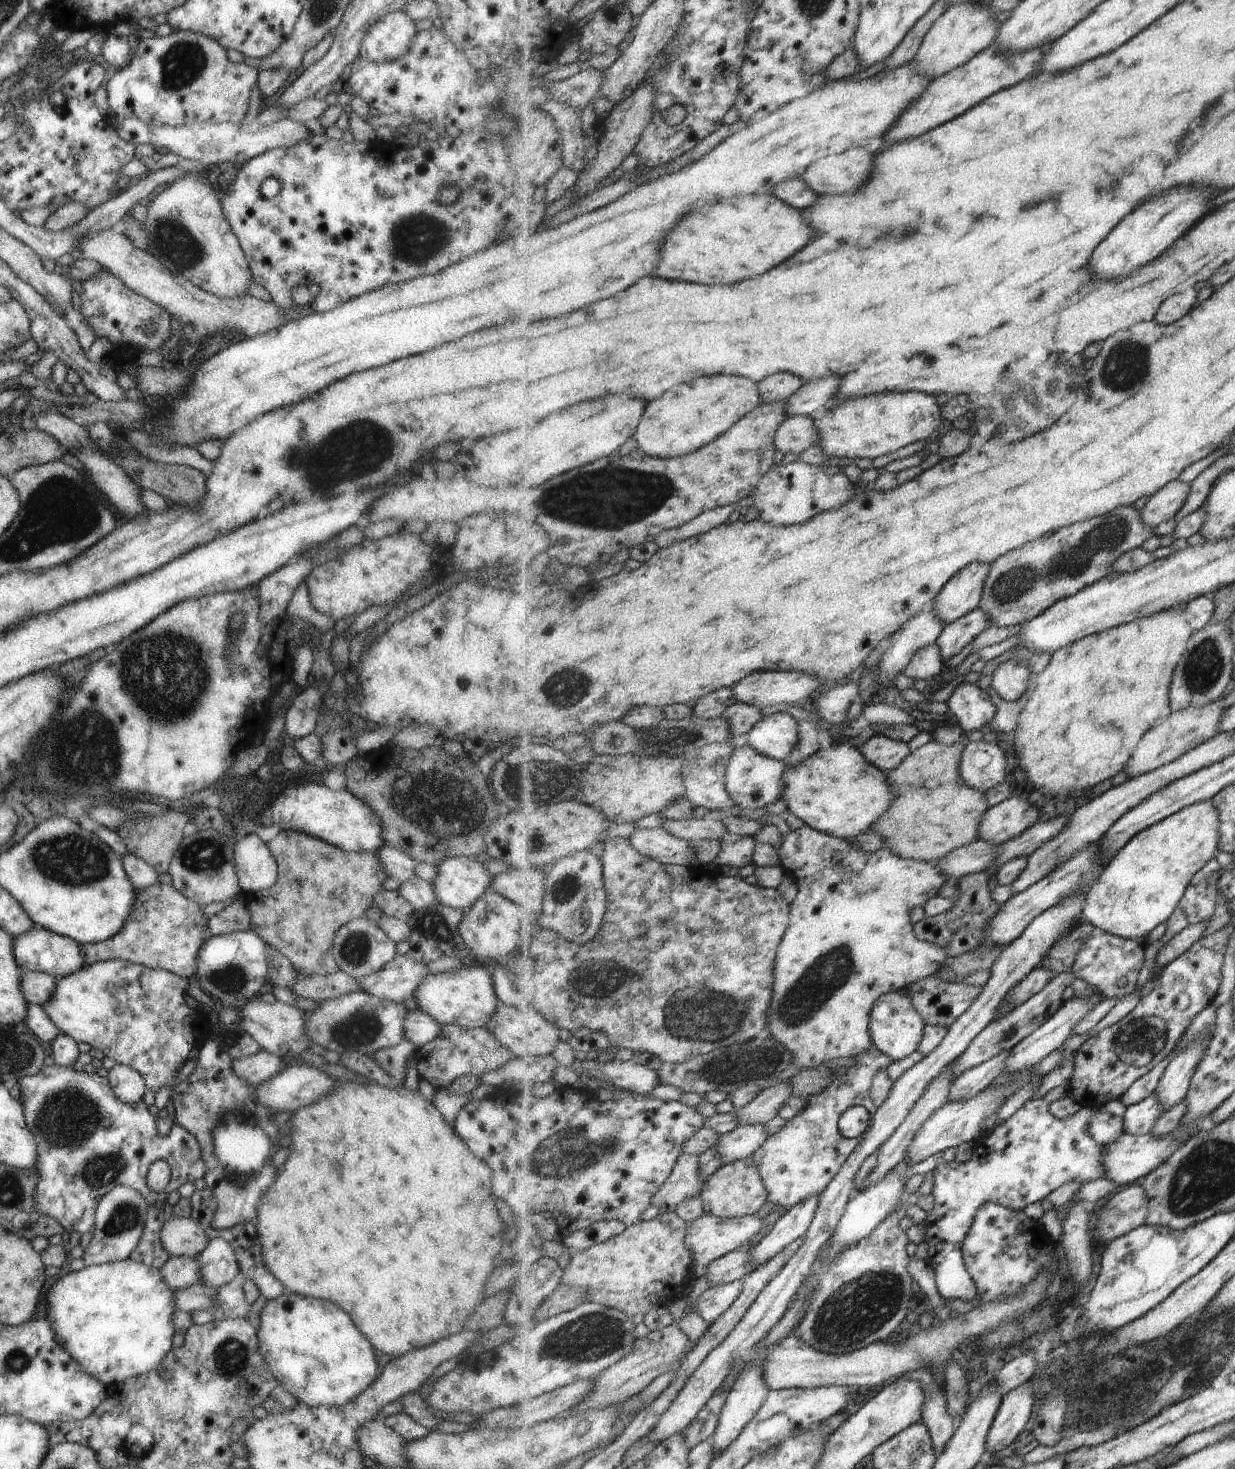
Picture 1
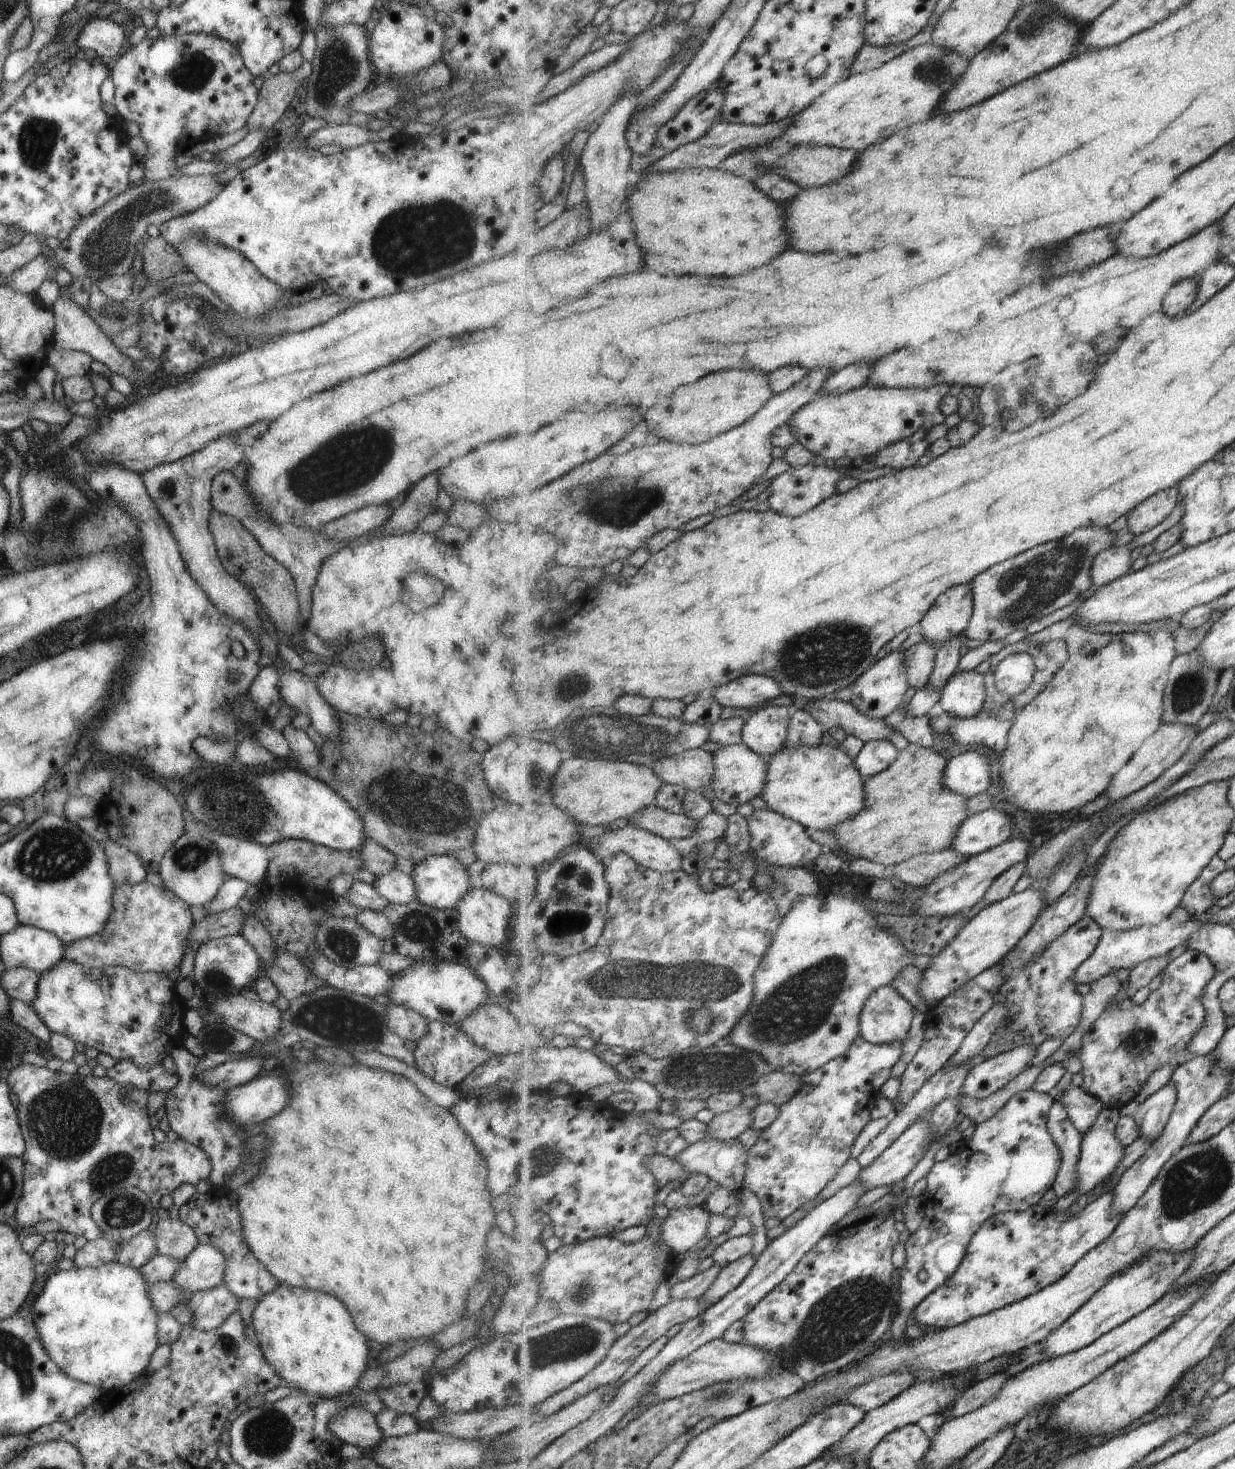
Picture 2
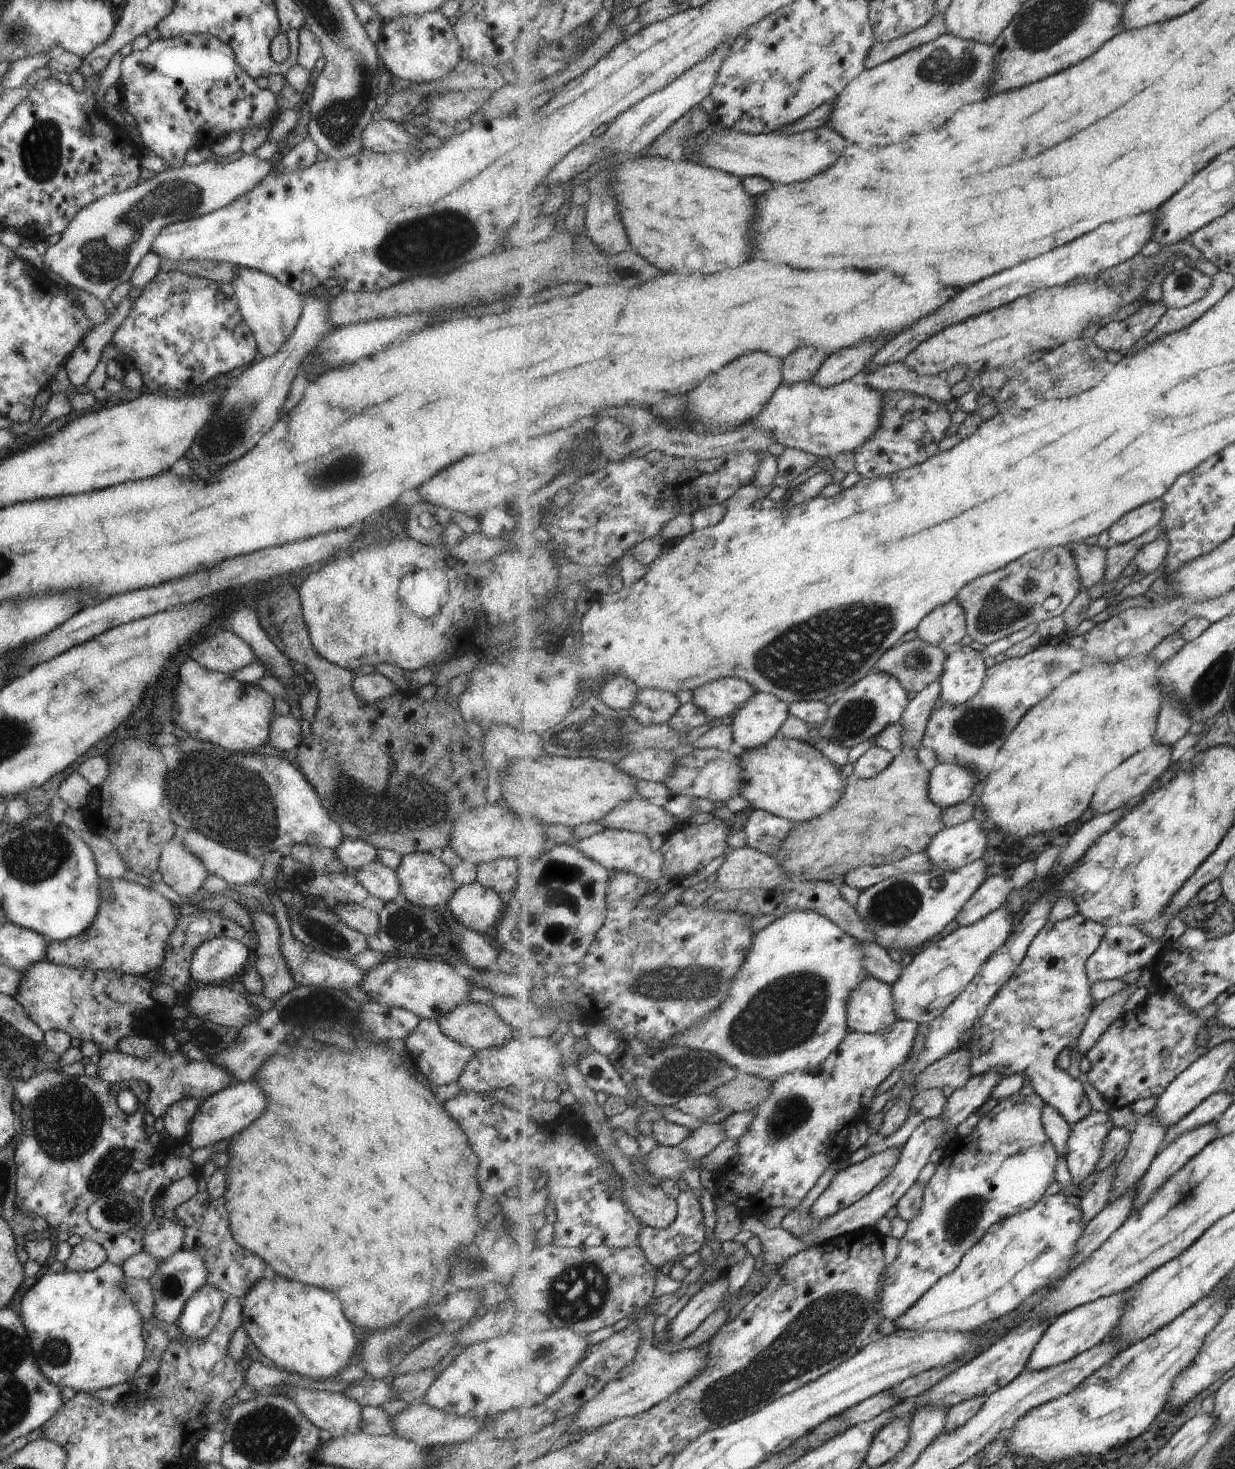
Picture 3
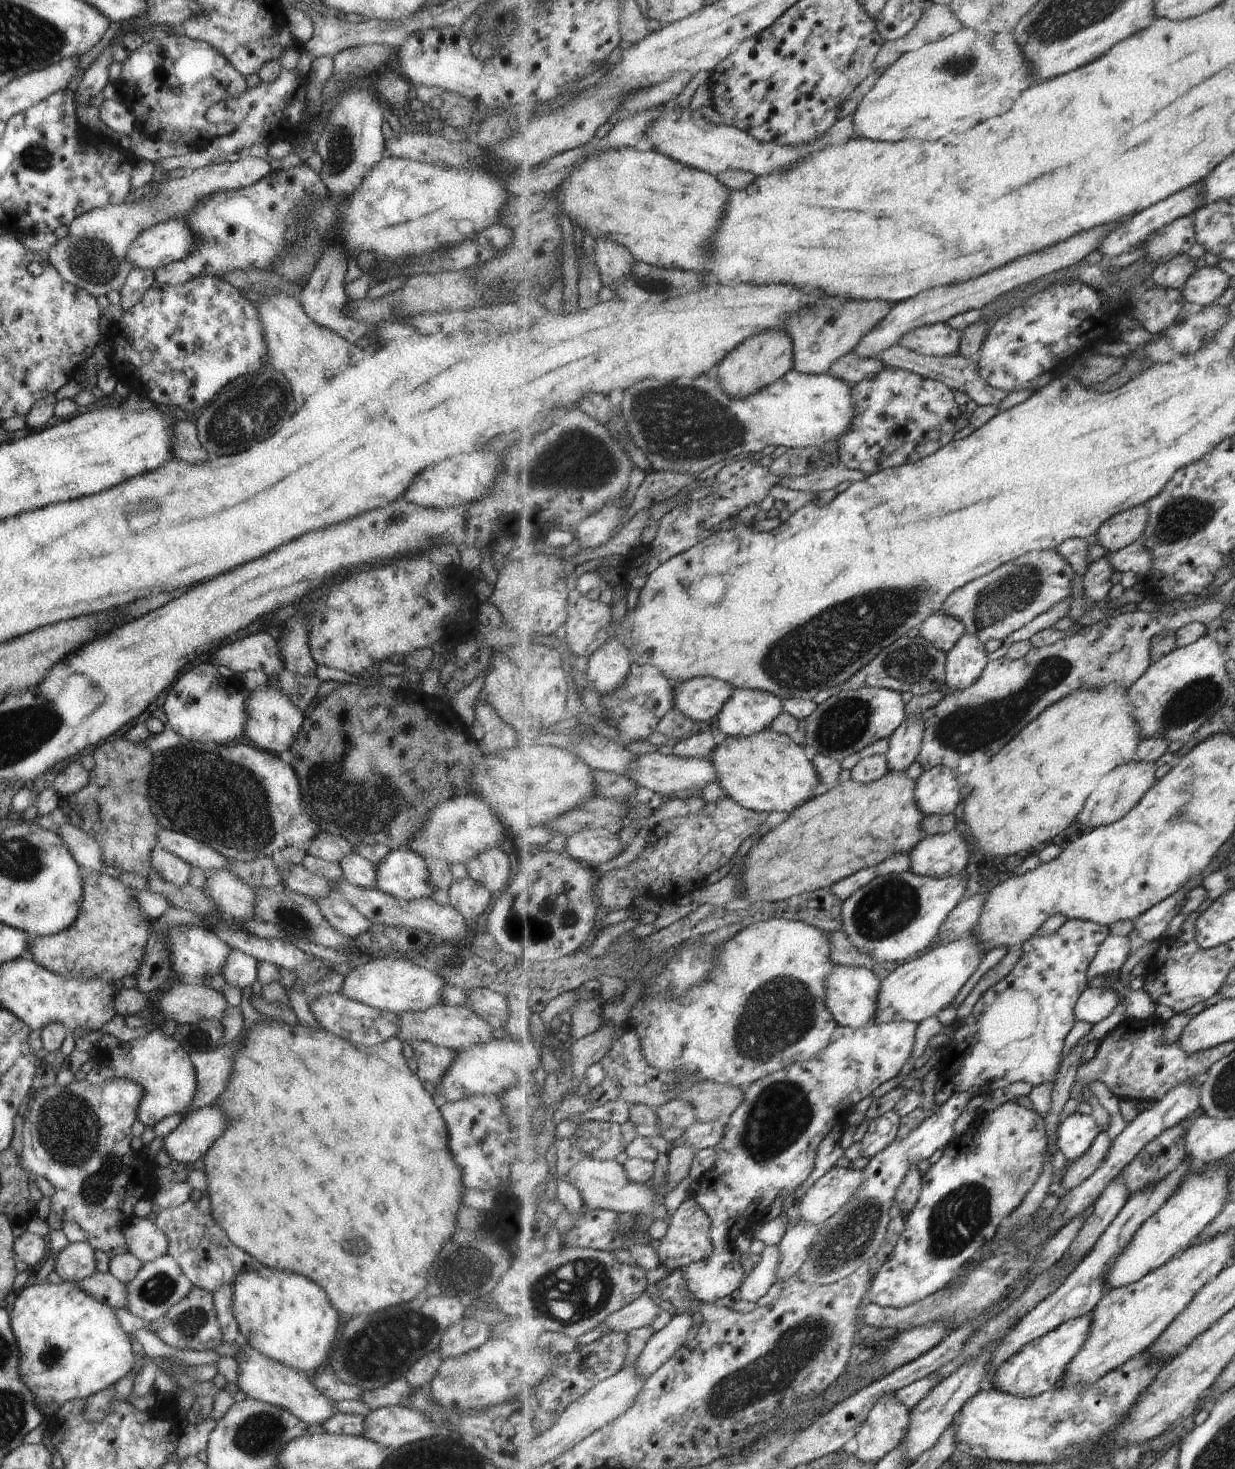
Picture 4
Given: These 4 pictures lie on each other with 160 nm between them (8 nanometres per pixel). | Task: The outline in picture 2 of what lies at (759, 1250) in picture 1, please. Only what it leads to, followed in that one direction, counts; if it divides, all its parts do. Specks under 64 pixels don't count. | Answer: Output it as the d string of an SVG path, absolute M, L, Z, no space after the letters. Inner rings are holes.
M759 1255L744 1256L741 1260L738 1260L721 1270L720 1275L713 1286L702 1296L704 1308L708 1309L715 1306L715 1304L720 1300L723 1300L723 1298L732 1290L741 1286L741 1284L743 1284L742 1280L745 1280L747 1275L751 1272L751 1269L754 1268L758 1256Z

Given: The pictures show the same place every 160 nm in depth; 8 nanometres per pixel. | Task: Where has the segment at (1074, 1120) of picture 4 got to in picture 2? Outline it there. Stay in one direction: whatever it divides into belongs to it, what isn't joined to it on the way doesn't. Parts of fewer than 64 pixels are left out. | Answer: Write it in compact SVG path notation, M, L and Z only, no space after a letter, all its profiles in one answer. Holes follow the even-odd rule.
M1102 1107L1101 1116L1094 1122L1093 1129L1083 1133L1081 1154L1077 1165L1077 1184L1075 1190L1068 1195L1063 1195L1055 1204L1055 1210L1065 1211L1075 1204L1075 1200L1087 1192L1091 1192L1097 1184L1103 1185L1110 1181L1111 1177L1118 1172L1117 1168L1122 1164L1122 1158L1126 1156L1126 1148L1117 1138L1116 1128L1119 1120L1119 1110L1109 1107Z

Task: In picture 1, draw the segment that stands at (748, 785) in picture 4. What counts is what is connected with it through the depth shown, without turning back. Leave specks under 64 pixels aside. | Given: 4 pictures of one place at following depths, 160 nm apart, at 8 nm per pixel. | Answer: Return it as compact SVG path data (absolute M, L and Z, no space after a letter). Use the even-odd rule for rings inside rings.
M848 743L821 749L785 774L785 799L791 820L840 839L869 832L875 821L893 805L886 774L871 764L859 747Z

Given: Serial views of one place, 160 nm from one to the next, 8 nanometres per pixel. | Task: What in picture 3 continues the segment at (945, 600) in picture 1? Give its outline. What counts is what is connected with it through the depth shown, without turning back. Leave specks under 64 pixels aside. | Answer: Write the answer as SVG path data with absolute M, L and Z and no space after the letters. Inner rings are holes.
M953 600L926 616L916 632L917 638L947 650L949 646L959 644L968 634L966 610Z

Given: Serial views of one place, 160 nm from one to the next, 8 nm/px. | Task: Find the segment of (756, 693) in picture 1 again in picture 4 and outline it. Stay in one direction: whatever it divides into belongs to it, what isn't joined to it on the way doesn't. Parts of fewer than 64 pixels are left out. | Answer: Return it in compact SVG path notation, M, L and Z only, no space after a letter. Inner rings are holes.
M697 677L677 683L674 706L695 722L707 722L722 712L735 687L715 677Z

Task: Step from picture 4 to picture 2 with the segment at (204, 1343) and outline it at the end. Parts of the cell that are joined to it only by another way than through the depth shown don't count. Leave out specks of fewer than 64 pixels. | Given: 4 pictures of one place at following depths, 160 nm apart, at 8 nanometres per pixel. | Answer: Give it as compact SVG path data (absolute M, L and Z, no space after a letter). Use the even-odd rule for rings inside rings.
M221 1283L192 1294L189 1326L208 1331L219 1326L238 1307L239 1299Z

